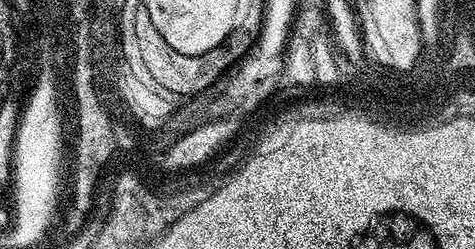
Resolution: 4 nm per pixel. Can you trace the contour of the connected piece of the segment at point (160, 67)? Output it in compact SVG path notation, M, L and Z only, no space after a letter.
M149 25L143 28L143 31L146 32L146 35L141 41L141 55L143 56L143 65L146 69L148 81L158 91L169 96L172 96L171 94L196 96L212 91L247 54L246 49L235 50L235 38L231 36L226 38L220 46L216 46L215 49L206 54L199 56L177 54L167 44L167 40L163 40L163 36L159 36L158 31L154 36L149 35Z

